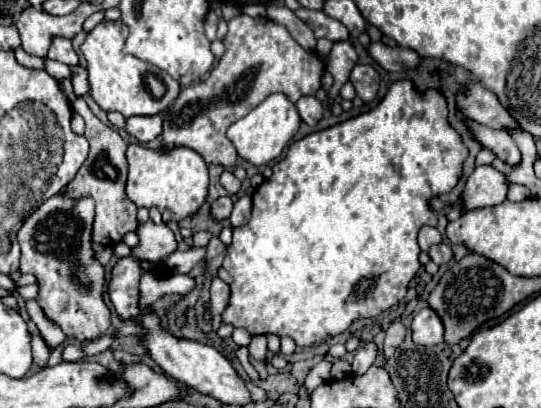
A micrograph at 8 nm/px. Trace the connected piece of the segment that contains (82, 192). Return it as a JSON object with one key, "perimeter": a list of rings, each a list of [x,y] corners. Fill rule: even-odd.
{"perimeter":[[[78,97],[72,107],[86,121],[84,137],[90,143],[90,155],[84,161],[84,165],[80,167],[80,171],[76,173],[76,177],[72,179],[72,183],[68,183],[68,187],[64,191],[64,197],[70,197],[70,199],[92,197],[96,201],[96,217],[94,217],[94,225],[92,225],[92,241],[102,243],[102,245],[116,245],[116,243],[122,241],[124,233],[136,231],[136,225],[138,225],[138,219],[136,219],[138,207],[124,193],[126,175],[128,175],[128,163],[126,163],[126,147],[128,145],[122,141],[122,137],[118,135],[116,129],[104,125],[90,111],[88,103],[82,97]]]}

